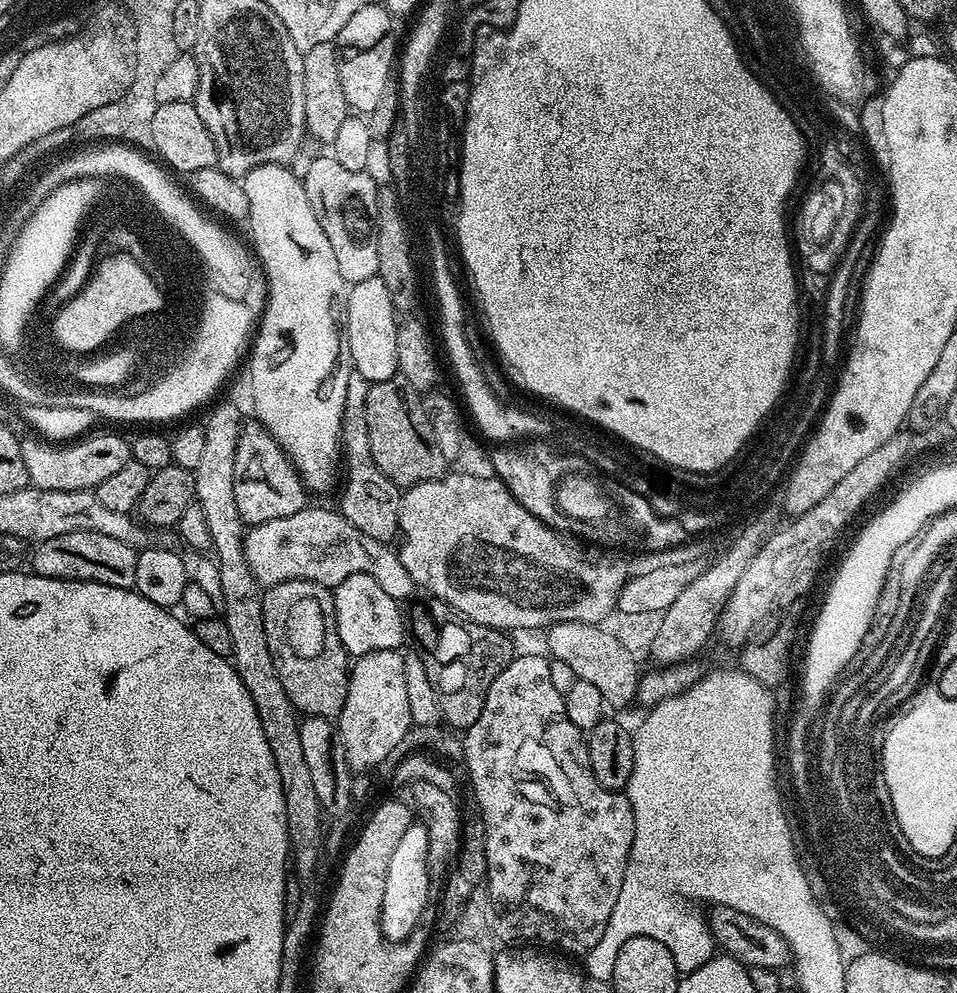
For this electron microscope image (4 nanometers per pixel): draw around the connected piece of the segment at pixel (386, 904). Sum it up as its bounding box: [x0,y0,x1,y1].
[381,822,430,941]

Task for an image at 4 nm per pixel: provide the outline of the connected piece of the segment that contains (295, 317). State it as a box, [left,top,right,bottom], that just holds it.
[242,164,350,493]

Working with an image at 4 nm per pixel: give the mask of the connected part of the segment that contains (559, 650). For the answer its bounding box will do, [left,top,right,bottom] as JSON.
[547,622,642,709]

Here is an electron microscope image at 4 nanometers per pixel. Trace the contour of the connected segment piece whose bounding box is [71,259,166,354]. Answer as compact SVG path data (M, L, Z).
M108 260L96 273L96 280L88 284L88 292L84 292L84 296L80 296L80 300L73 304L72 316L74 321L76 320L76 326L71 339L72 352L78 354L92 352L95 348L103 349L108 342L107 334L117 325L127 321L130 316L165 303L161 296L157 296L156 288L149 283L148 277L144 276L131 260Z

